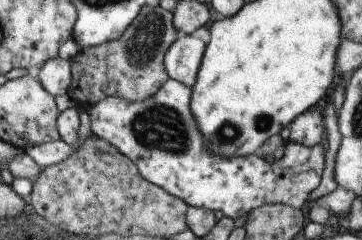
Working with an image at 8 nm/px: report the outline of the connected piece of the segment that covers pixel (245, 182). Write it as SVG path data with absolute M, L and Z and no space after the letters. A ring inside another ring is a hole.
M168 78L146 99L133 102L108 96L89 106L86 112L90 118L92 135L104 140L127 157L135 165L142 179L181 199L187 206L204 208L213 213L220 211L232 221L264 204L284 204L300 209L306 196L320 183L320 175L324 169L323 143L305 146L288 139L283 143L282 155L278 159L274 158L272 162L265 161L257 153L231 156L215 154L205 146L204 138L189 108L190 100L191 86Z

